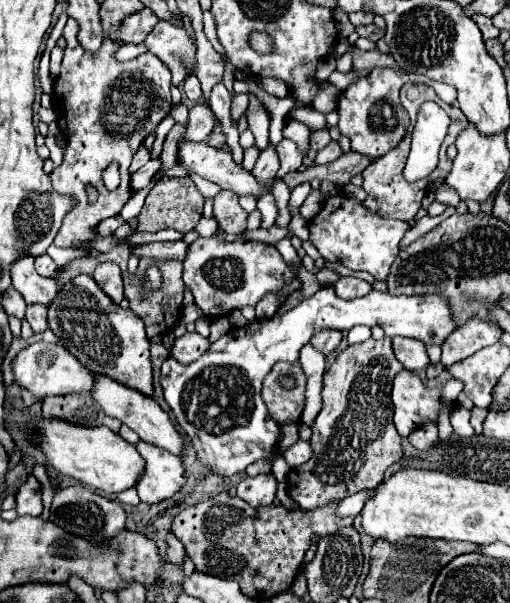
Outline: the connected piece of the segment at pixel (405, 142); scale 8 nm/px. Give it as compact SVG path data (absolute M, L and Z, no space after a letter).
M442 102L440 106L446 110L446 114L450 116L452 122L450 122L450 126L448 126L446 142L442 144L438 168L436 168L428 178L424 178L424 180L418 180L418 182L412 182L412 184L404 180L402 168L404 168L404 164L406 164L406 156L408 156L408 148L410 148L410 132L406 132L406 136L402 138L402 142L400 142L396 148L392 148L392 150L390 150L388 154L384 154L384 156L372 160L370 166L362 172L362 176L364 176L362 188L364 188L364 192L366 192L366 200L364 200L362 204L364 204L370 212L374 212L374 214L378 214L378 216L382 216L382 218L414 220L416 212L418 212L420 206L422 206L422 198L428 194L430 184L432 184L434 180L438 180L438 178L446 178L446 176L448 176L448 170L452 170L452 160L446 156L446 148L448 148L450 144L454 144L454 140L456 140L456 136L460 134L460 130L466 128L466 118L464 118L464 114L462 114L456 106L450 106L450 104L446 104L446 102Z

